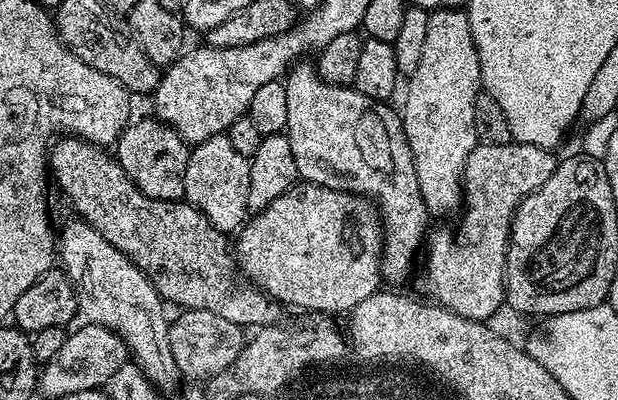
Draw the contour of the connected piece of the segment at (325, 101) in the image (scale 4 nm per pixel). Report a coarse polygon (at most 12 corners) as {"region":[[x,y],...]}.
{"region":[[288,70],[300,180],[372,200],[382,278],[429,231],[400,112]]}

